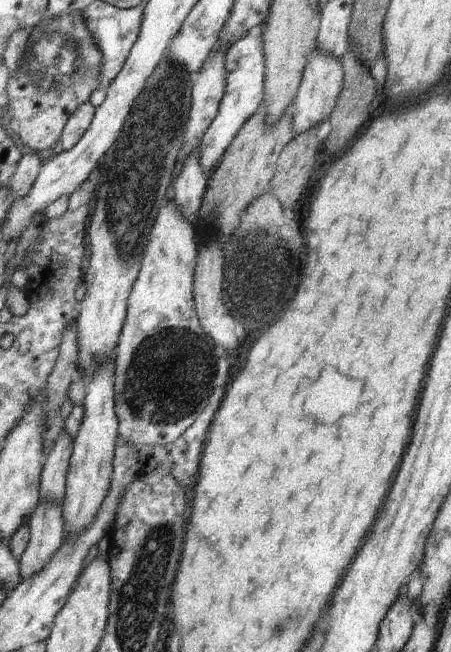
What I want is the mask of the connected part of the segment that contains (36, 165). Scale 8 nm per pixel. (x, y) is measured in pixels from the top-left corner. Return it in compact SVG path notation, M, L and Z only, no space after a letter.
M25 150L23 157L19 160L17 170L12 176L12 180L10 180L10 186L8 186L8 192L10 192L14 201L30 194L41 166L42 162L36 152Z

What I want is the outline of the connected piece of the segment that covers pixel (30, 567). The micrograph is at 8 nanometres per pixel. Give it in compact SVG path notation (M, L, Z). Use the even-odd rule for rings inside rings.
M39 500L29 522L30 538L24 554L17 560L21 580L38 574L58 552L64 541L64 518L62 504Z

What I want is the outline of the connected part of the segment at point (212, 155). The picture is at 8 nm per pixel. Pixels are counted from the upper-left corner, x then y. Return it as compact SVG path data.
M263 27L251 28L242 40L231 44L226 52L224 94L220 100L218 112L204 133L198 147L200 166L202 166L205 175L209 175L217 167L224 152L234 140L234 136L248 122L248 118L259 111L263 103L265 62L262 31Z

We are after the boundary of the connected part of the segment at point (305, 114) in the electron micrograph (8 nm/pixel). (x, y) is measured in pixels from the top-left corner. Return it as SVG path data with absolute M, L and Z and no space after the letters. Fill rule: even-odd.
M314 49L308 56L306 68L302 72L302 84L298 87L292 112L292 132L294 136L312 130L314 126L320 126L326 120L330 120L330 114L334 112L340 91L343 87L343 64L338 58L318 52Z

